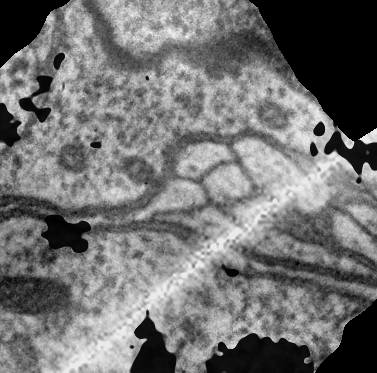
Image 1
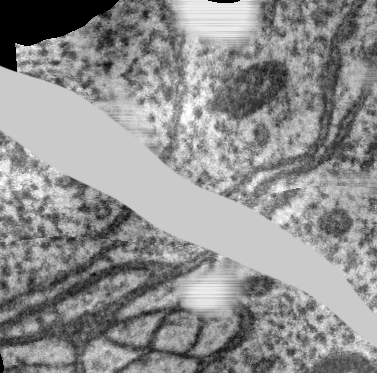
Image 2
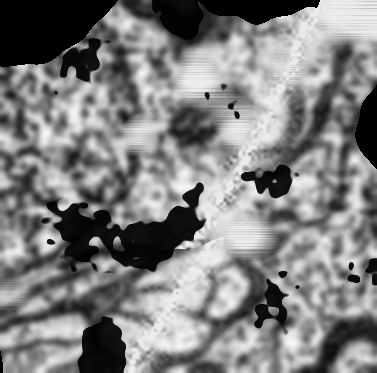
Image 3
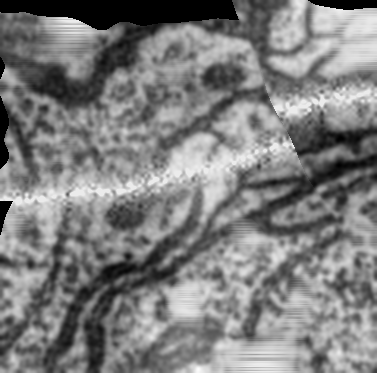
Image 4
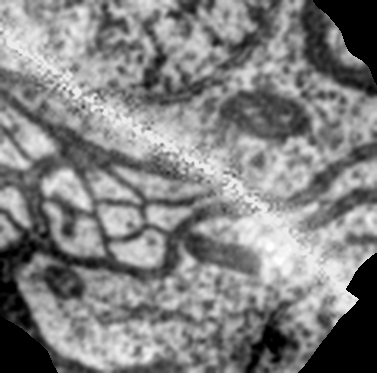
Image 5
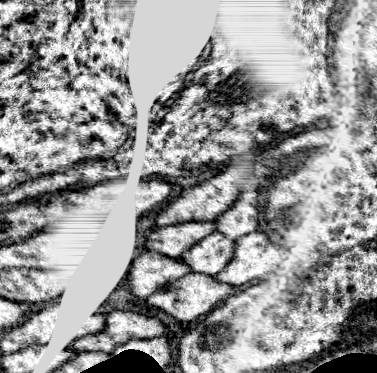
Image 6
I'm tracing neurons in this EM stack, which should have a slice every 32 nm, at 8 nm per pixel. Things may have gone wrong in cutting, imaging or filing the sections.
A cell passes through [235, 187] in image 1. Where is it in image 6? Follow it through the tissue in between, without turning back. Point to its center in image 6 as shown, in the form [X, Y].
[210, 257]

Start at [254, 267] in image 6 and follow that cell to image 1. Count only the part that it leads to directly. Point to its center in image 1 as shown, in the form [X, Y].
[195, 158]

